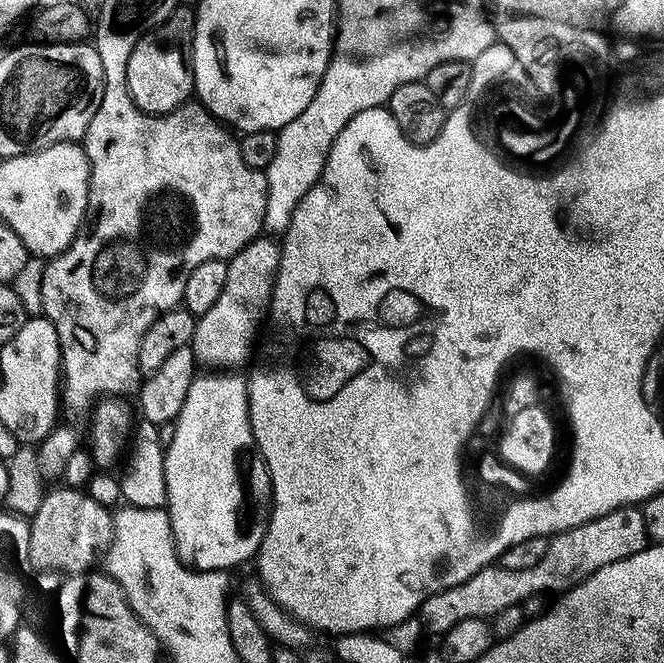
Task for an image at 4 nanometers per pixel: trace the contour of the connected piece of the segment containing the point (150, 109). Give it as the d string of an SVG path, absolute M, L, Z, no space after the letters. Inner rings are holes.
M181 6L151 32L144 33L135 41L130 54L130 62L126 62L126 86L130 90L130 98L144 112L152 116L165 116L176 108L183 108L193 99L196 91L196 79L192 73L192 39L196 33L196 8Z

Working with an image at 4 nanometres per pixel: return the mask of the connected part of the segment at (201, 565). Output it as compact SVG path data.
M208 370L197 375L192 381L190 390L186 394L186 402L182 402L182 410L176 415L176 429L174 438L167 444L164 453L164 465L166 466L166 498L168 499L166 511L172 527L172 537L176 543L176 553L185 564L202 572L219 572L221 570L233 570L239 564L244 564L253 559L260 551L260 544L264 540L264 529L268 526L268 512L266 511L266 496L260 492L244 492L244 476L240 473L240 455L249 447L253 447L252 427L250 426L250 414L248 413L248 382L247 379L232 370Z

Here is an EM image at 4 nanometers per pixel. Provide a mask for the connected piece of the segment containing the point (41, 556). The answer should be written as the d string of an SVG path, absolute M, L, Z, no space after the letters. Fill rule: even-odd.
M59 486L45 491L38 510L28 520L30 526L30 548L27 563L33 564L40 572L60 572L59 574L88 574L93 571L95 564L101 563L112 541L113 513L109 505L94 502L94 498L87 491Z

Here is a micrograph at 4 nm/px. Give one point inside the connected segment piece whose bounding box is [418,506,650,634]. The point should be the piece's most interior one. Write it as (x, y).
(571, 556)

